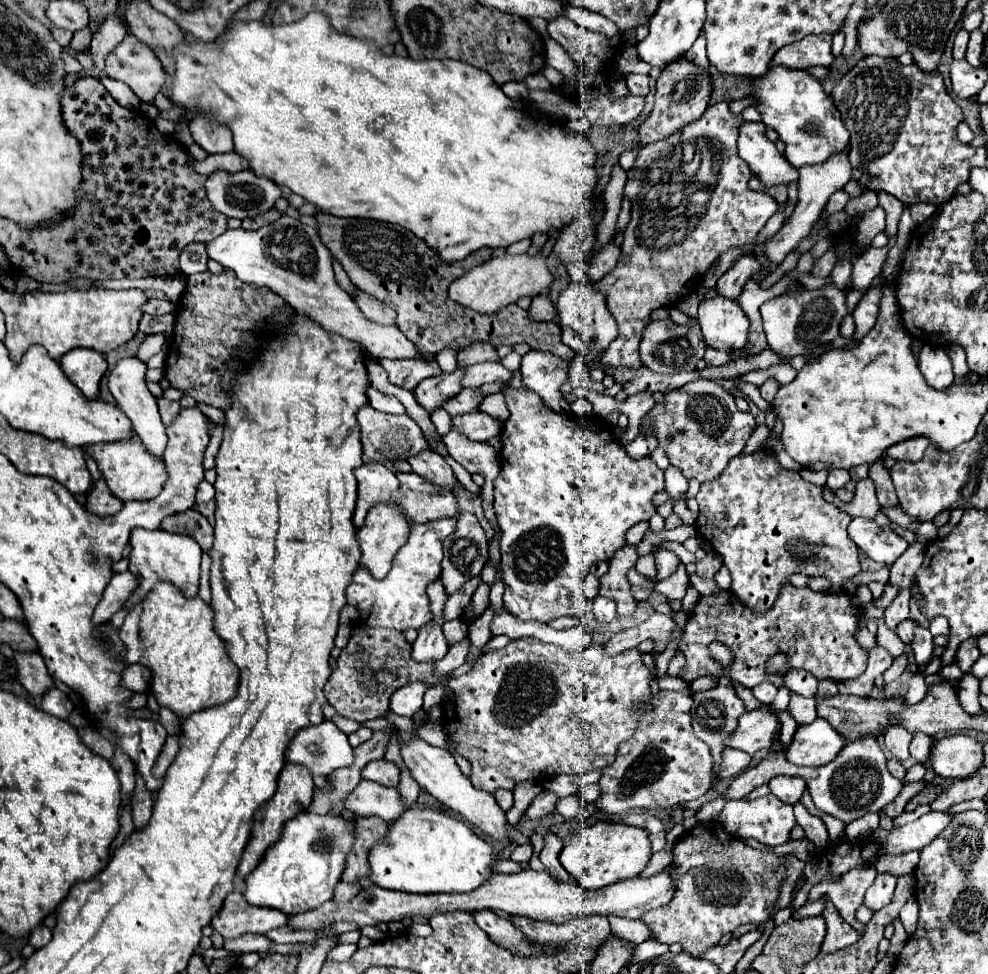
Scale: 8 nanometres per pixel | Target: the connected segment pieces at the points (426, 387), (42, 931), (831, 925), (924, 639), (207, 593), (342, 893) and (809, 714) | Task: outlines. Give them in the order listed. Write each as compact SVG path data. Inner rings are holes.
M457 366L455 372L441 372L439 376L423 380L415 388L417 402L427 410L433 412L443 404L443 400L461 392L461 382L465 376L465 366Z
M39 924L37 928L33 928L31 934L29 934L29 944L33 948L43 948L49 940L51 940L51 930L47 926L43 926L43 924Z
M825 894L821 896L821 900L825 900L825 910L823 910L823 918L827 922L827 936L823 940L823 946L821 946L821 952L837 952L845 946L851 946L855 944L861 936L855 928L851 928L843 918L841 914L837 912L837 908L833 906L831 898Z
M927 628L917 630L911 646L913 646L913 654L915 654L915 664L917 666L927 666L931 654L933 654L933 646L935 646L931 632Z
M203 552L203 564L201 564L201 584L199 584L199 596L203 596L203 600L209 600L209 598L211 598L209 568L211 568L211 558L209 558L209 552Z
M343 880L335 888L335 902L347 902L361 890L359 884L345 884Z
M795 692L789 694L789 706L787 706L787 712L799 722L799 724L809 724L817 718L817 712L815 712L815 698L805 698L805 696L799 696Z

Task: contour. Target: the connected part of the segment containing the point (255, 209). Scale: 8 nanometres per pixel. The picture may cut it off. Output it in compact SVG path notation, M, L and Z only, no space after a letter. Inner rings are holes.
M243 170L243 172L235 172L235 174L229 174L229 172L215 172L207 178L205 182L205 188L207 188L207 196L209 196L209 202L213 204L213 208L221 214L225 214L227 218L255 218L255 216L261 216L265 214L267 210L271 210L275 206L275 202L281 198L281 188L267 180L267 178L257 178L253 172L249 170Z

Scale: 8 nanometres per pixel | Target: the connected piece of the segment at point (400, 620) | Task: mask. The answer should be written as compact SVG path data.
M455 518L413 524L411 536L405 546L393 558L393 566L383 580L375 580L365 568L357 568L351 586L347 588L347 604L359 610L361 624L375 628L391 628L397 632L407 632L411 628L419 630L431 620L431 608L427 602L427 586L439 578L443 560L443 538L455 530Z

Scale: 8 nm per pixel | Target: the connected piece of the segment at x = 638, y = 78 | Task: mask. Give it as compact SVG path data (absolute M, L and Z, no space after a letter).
M627 74L625 82L627 82L627 88L629 88L629 92L633 96L647 96L647 92L649 92L649 76Z

